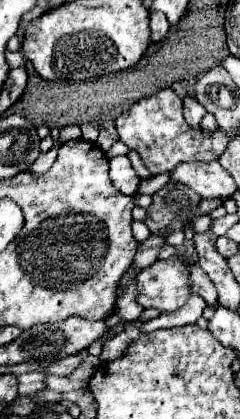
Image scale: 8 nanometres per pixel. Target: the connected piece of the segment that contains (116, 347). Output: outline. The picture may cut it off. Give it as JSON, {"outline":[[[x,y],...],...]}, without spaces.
{"outline":[[[122,331],[111,340],[105,342],[99,356],[101,363],[106,364],[123,356],[130,342],[131,339],[127,336],[125,331]]]}

